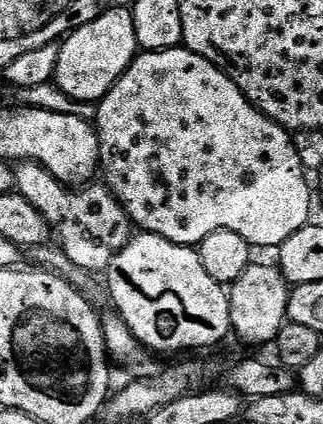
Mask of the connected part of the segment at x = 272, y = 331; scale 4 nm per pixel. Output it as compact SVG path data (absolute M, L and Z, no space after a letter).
M250 262L247 270L228 289L229 326L232 335L245 344L269 344L276 341L279 330L287 322L285 302L291 285L276 263L257 264Z

